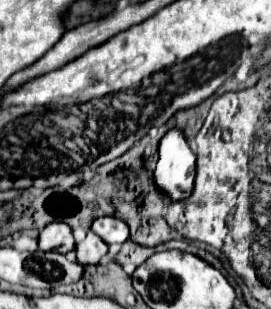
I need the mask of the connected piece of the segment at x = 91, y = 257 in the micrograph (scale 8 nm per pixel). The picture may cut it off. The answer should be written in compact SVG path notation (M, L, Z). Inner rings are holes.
M88 232L86 238L76 244L76 260L82 266L98 264L100 260L106 258L106 254L108 254L108 244L94 232Z

